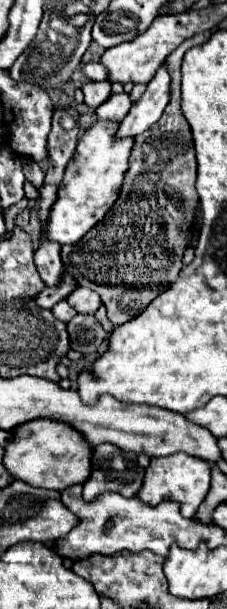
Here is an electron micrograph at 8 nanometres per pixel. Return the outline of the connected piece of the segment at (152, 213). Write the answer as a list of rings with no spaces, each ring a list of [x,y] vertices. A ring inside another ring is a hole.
[[[211,32],[195,34],[165,60],[171,74],[171,100],[163,116],[135,138],[135,150],[129,158],[129,170],[119,200],[77,244],[61,246],[65,270],[79,286],[91,288],[103,298],[107,318],[113,326],[121,326],[141,314],[153,298],[175,282],[183,268],[181,260],[199,198],[195,190],[197,162],[193,136],[181,112],[181,60],[189,48],[207,42],[209,36]]]

